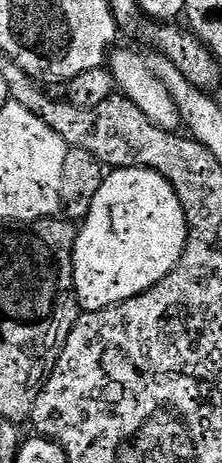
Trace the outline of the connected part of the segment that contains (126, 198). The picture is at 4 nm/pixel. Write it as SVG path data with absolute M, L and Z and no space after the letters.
M115 169L105 174L90 213L81 222L74 248L74 290L85 312L100 311L140 296L160 283L176 267L186 249L186 216L180 199L164 179L151 169Z

